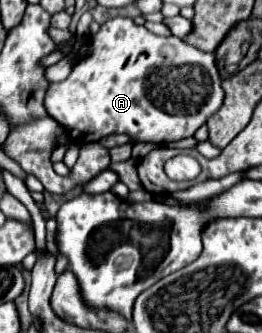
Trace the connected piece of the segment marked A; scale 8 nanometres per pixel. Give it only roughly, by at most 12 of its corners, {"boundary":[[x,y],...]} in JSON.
{"boundary":[[114,17],[44,107],[74,143],[172,143],[224,101],[214,53]]}

